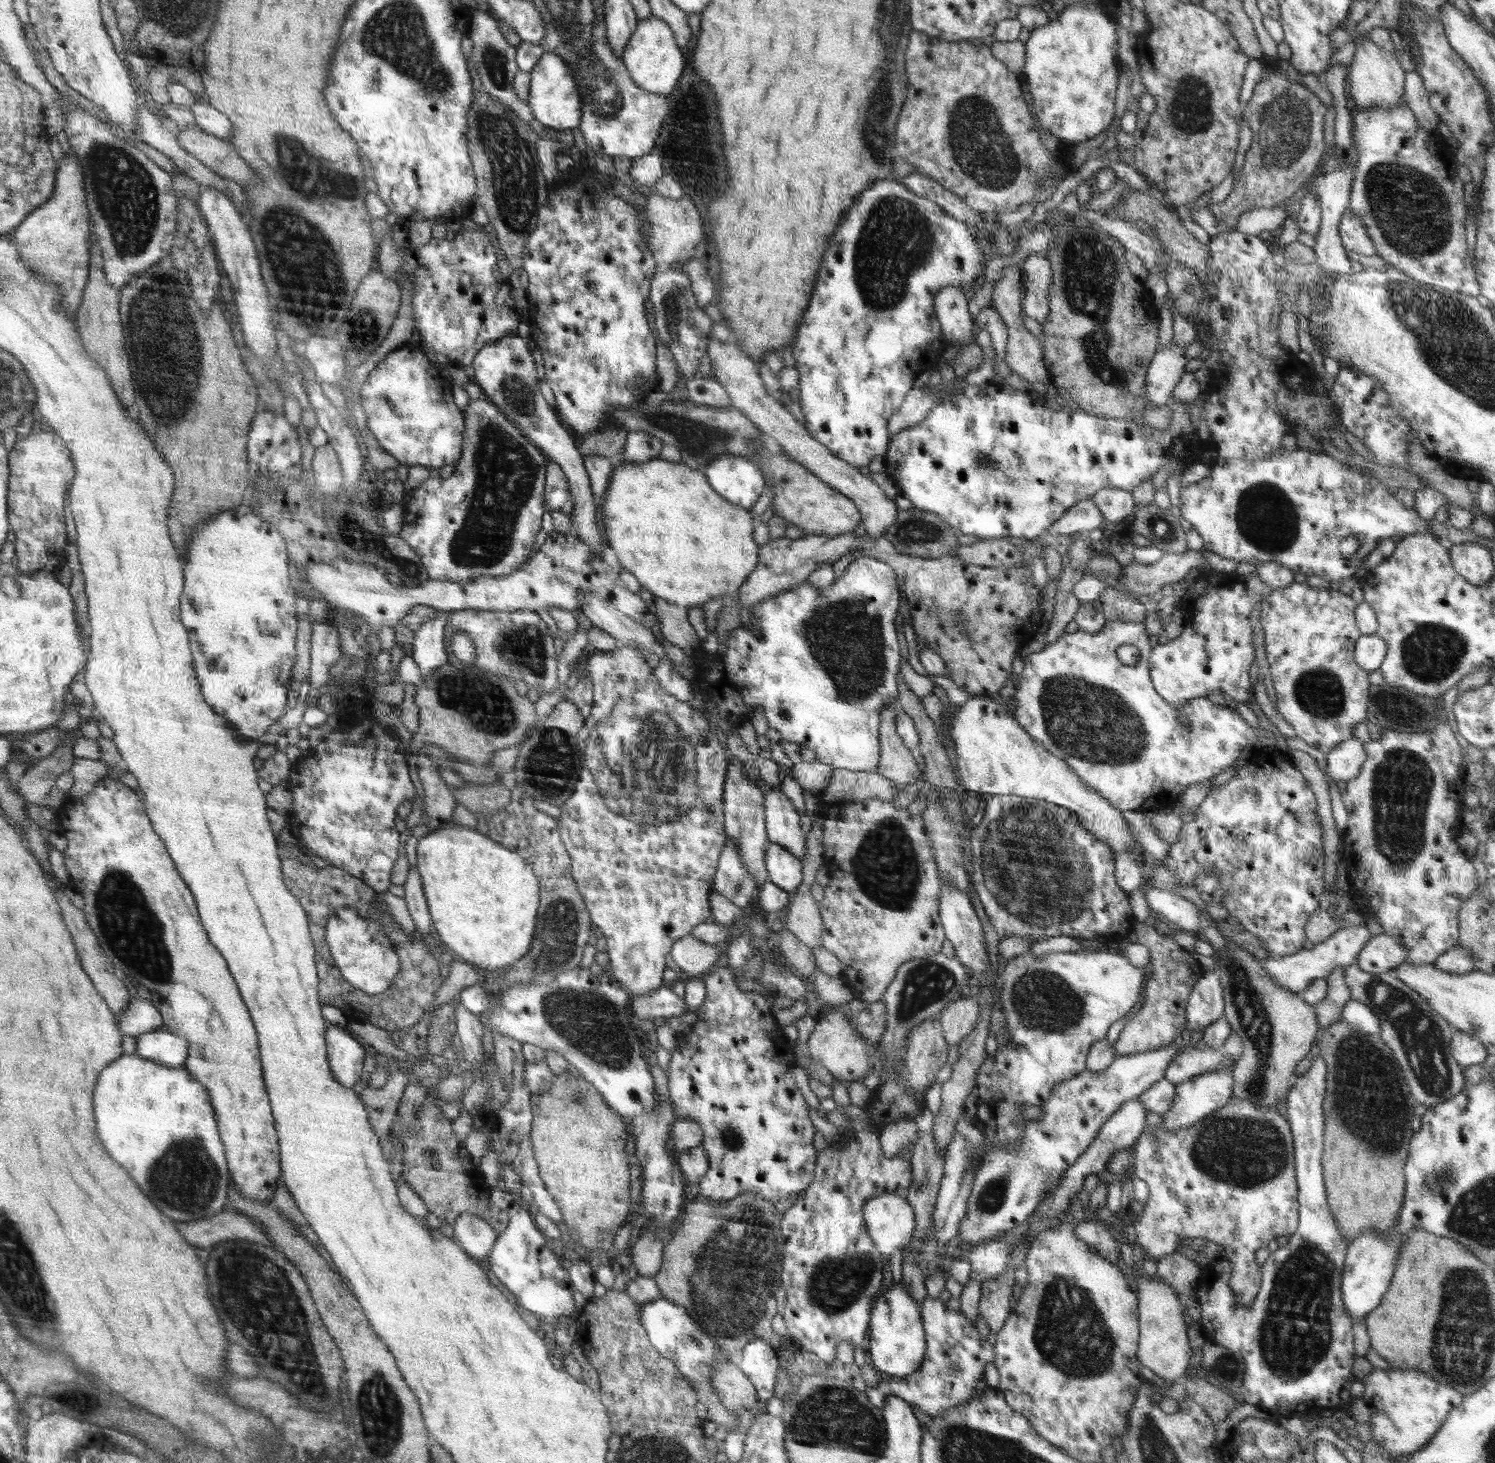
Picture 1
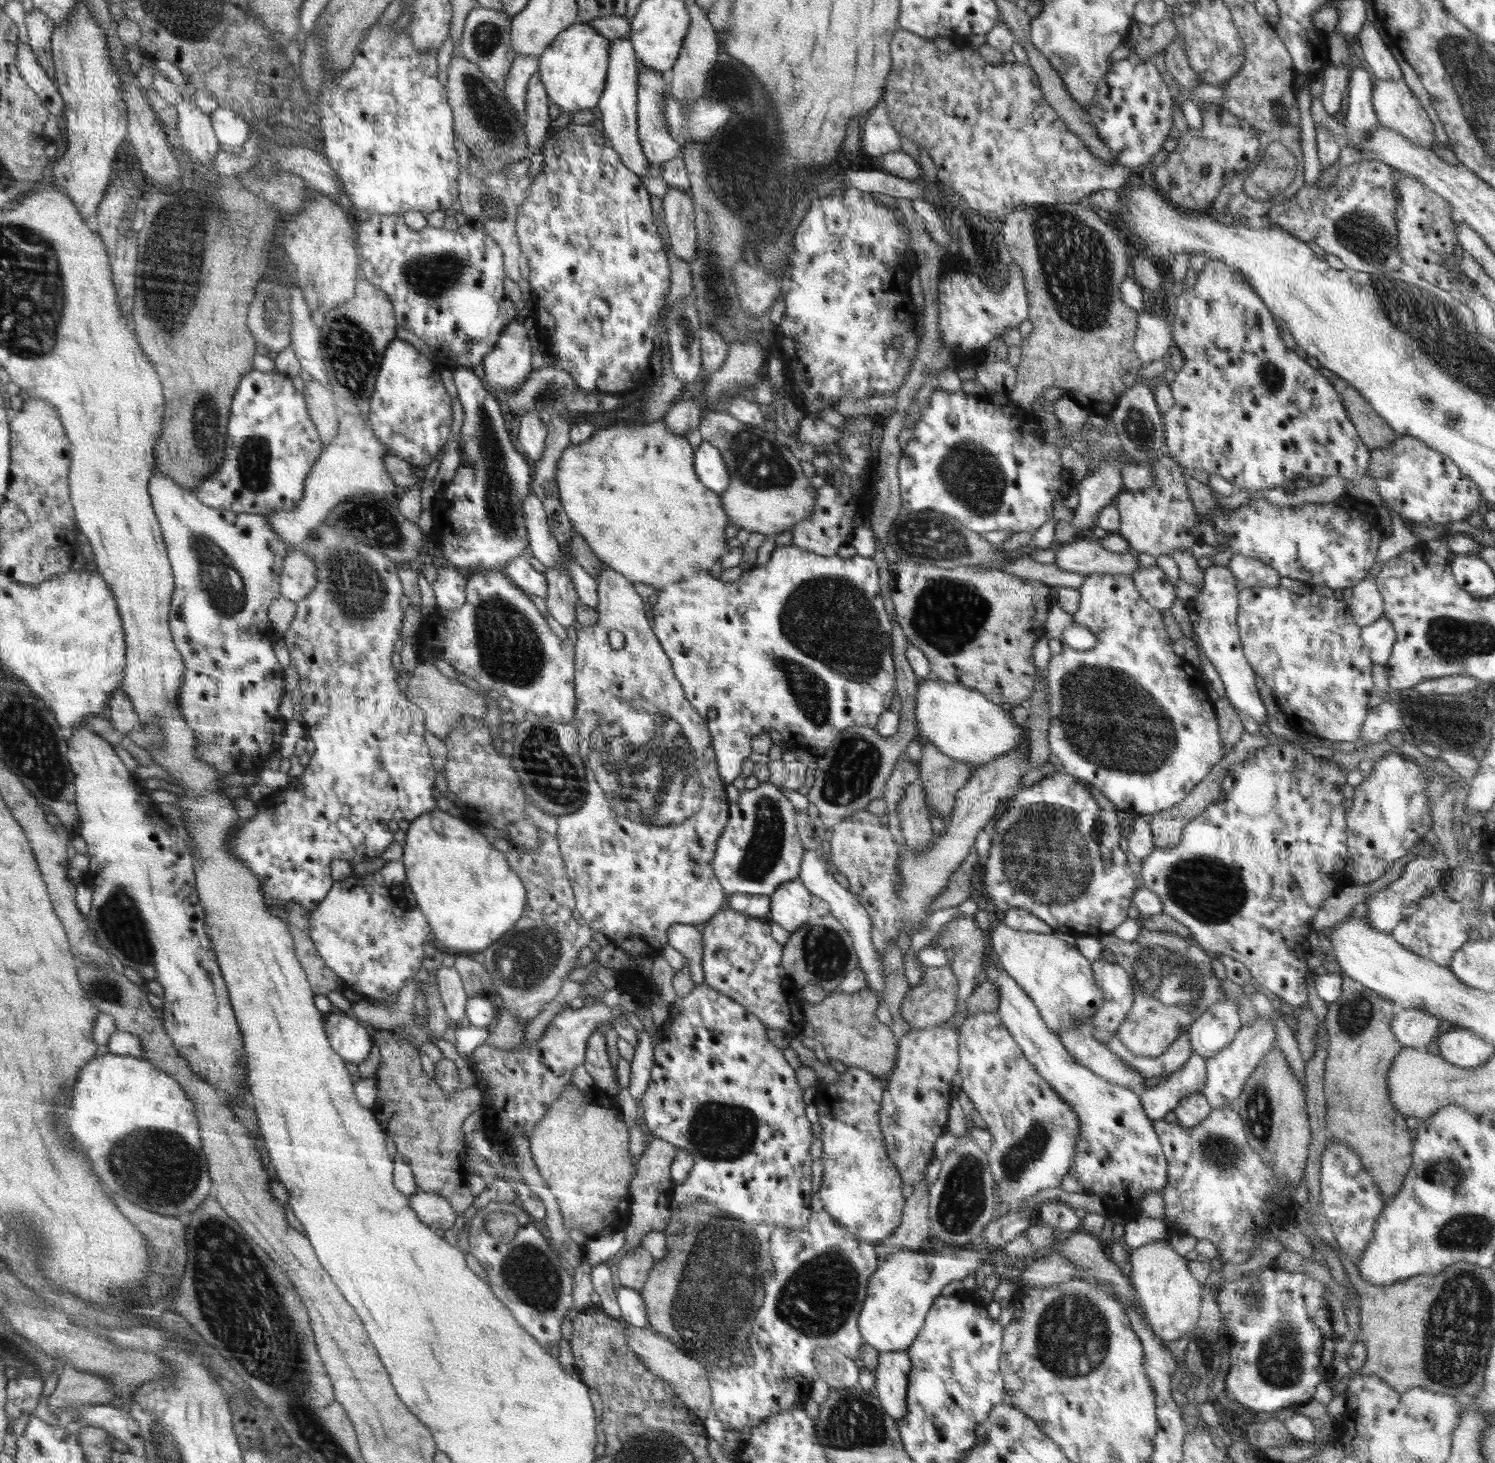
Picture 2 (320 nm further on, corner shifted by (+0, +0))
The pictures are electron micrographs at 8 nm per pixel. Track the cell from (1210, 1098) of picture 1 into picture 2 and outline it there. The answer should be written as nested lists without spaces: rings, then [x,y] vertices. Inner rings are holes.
[[[1258,1016],[1252,1024],[1248,1024],[1246,1028],[1241,1028],[1234,1041],[1227,1048],[1206,1060],[1207,1084],[1202,1094],[1208,1099],[1212,1109],[1234,1107],[1246,1081],[1254,1073],[1254,1069],[1262,1063],[1262,1059],[1271,1051],[1275,1043],[1276,1030],[1274,1030],[1274,1024],[1268,1022],[1266,1018]]]

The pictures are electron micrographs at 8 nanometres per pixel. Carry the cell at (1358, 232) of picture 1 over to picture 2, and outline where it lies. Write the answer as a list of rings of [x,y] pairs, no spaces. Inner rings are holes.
[[[1378,159],[1353,163],[1343,167],[1338,172],[1336,182],[1328,189],[1321,189],[1320,184],[1314,186],[1302,186],[1284,202],[1270,208],[1267,217],[1274,225],[1282,227],[1304,243],[1314,242],[1324,252],[1338,256],[1346,265],[1345,268],[1368,272],[1386,274],[1404,268],[1399,255],[1397,224],[1395,223],[1395,210],[1399,194],[1394,184],[1392,170],[1387,164]]]

